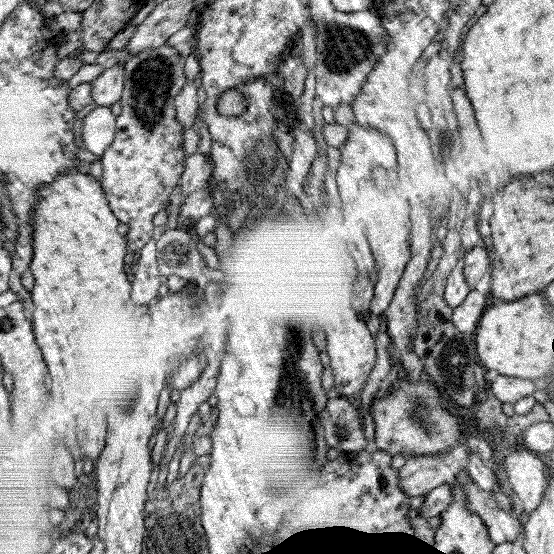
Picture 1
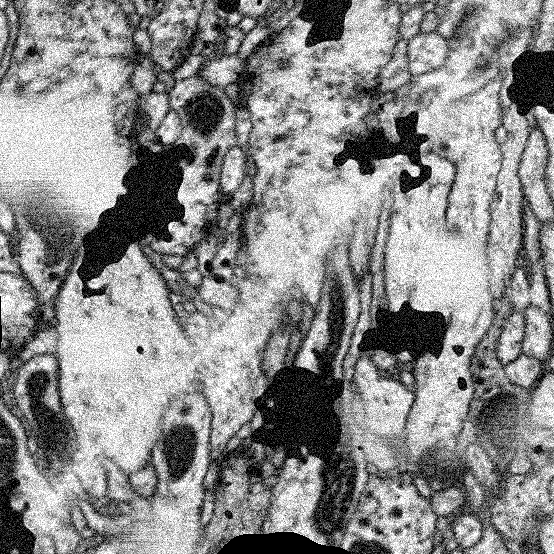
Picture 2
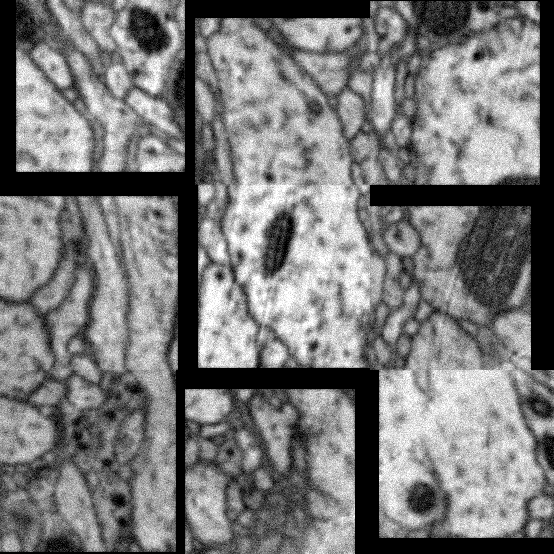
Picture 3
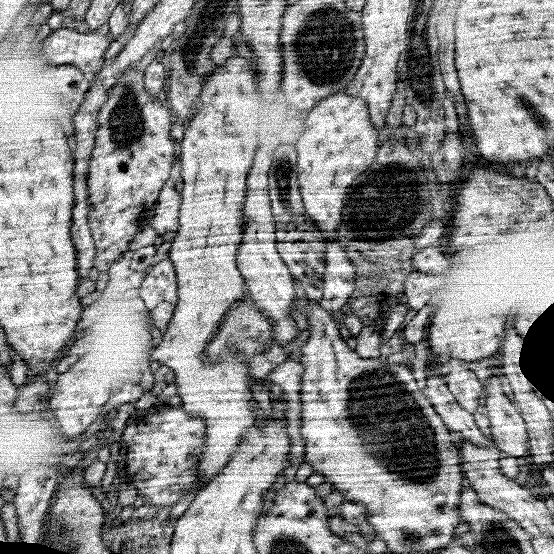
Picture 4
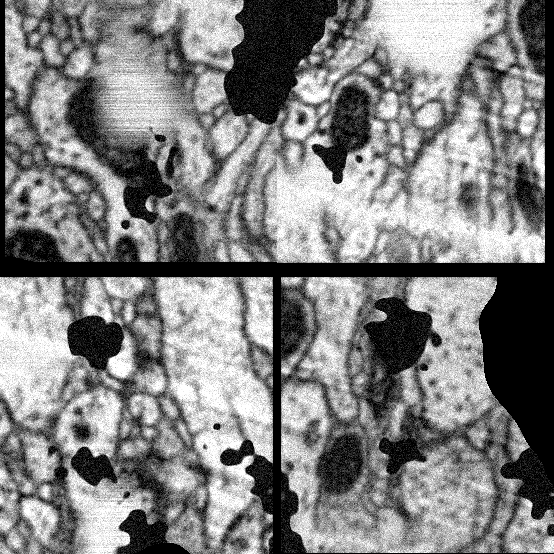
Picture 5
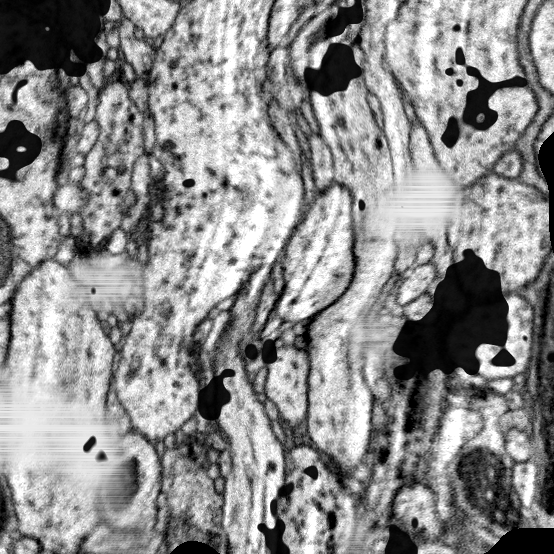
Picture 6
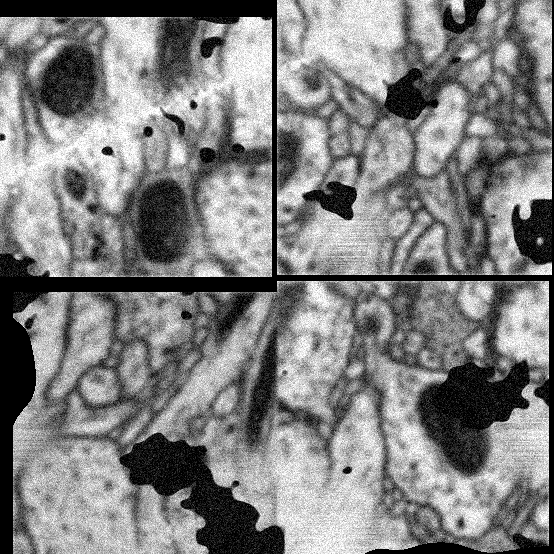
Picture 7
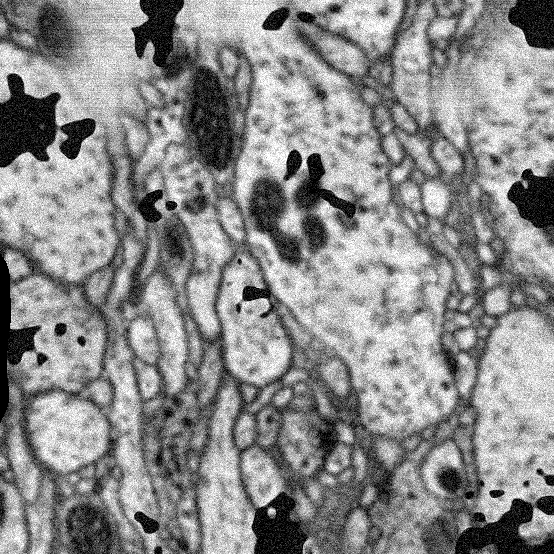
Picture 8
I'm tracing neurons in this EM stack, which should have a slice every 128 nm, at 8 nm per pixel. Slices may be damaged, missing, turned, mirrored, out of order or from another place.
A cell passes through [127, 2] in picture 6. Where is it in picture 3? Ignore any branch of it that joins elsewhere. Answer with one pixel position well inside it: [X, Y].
[330, 72]

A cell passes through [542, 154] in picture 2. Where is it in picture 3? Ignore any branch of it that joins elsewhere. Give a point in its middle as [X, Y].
[56, 290]

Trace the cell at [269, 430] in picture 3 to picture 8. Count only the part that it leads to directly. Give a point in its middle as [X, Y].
[333, 373]

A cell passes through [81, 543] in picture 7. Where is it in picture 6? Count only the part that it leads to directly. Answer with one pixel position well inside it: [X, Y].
[63, 368]

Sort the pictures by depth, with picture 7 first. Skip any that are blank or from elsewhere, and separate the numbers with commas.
7, 4, 5, 1, 2, 6, 3, 8

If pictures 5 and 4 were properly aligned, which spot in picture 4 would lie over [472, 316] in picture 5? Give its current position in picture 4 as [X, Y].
[502, 44]

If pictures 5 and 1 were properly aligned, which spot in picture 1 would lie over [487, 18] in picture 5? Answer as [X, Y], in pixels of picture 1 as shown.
[277, 12]

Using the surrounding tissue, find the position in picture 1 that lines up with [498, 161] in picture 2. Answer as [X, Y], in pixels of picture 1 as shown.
[437, 146]

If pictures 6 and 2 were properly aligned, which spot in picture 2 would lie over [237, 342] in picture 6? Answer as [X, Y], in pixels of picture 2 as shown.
[335, 361]

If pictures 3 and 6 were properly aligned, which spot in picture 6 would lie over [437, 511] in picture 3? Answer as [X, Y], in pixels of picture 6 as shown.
[124, 495]

